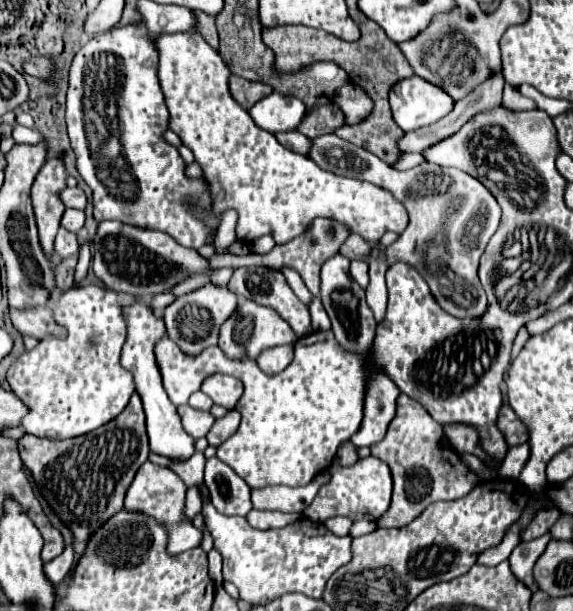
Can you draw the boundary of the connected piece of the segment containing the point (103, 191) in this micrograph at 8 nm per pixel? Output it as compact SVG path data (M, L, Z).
M139 23L113 27L89 39L73 59L67 91L67 131L71 147L77 155L77 169L85 183L93 189L97 221L117 219L141 229L190 237L190 247L199 249L205 241L209 241L209 245L215 241L215 231L203 219L193 215L193 205L209 213L213 201L207 183L203 179L187 177L187 163L181 159L179 151L163 139L163 133L169 129L169 111L157 77L159 51L155 39L139 35L137 29Z

